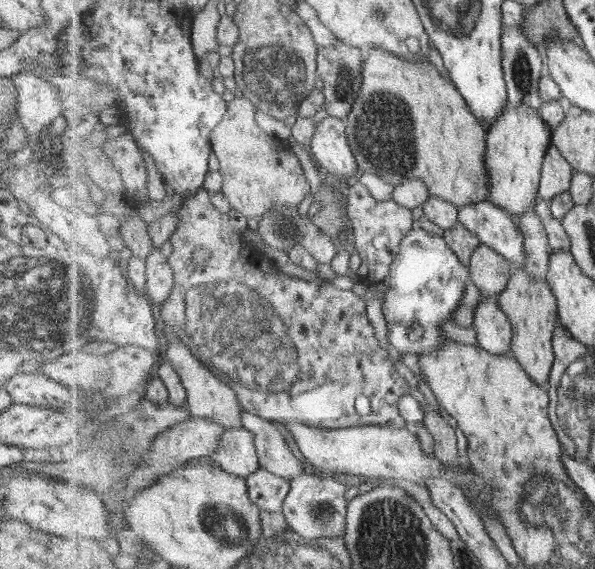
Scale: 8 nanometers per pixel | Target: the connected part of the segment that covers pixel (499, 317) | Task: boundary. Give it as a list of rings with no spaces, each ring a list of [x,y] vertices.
[[[483,295],[476,307],[473,328],[482,348],[497,355],[512,354],[512,322],[500,306],[499,295]]]

